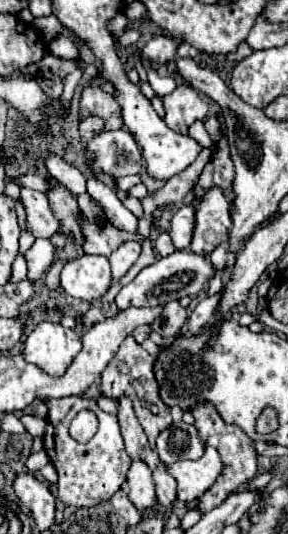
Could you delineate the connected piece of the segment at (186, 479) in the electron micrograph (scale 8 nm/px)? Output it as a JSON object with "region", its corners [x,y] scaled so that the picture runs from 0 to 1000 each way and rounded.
{"region":[[[712,839],[712,850],[691,861],[622,861],[573,880],[615,899],[615,936],[663,940],[753,899],[774,869],[747,839]]]}

